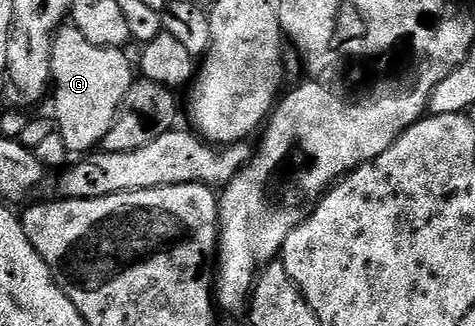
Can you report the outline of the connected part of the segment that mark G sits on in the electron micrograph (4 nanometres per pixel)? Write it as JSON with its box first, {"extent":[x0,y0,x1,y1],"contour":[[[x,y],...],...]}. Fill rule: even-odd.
{"extent":[52,26,136,154],"contour":[[[63,26],[54,37],[52,54],[52,96],[56,130],[72,154],[86,154],[97,149],[112,130],[128,90],[136,82],[136,68],[130,65],[121,48],[92,46],[73,26]]]}

